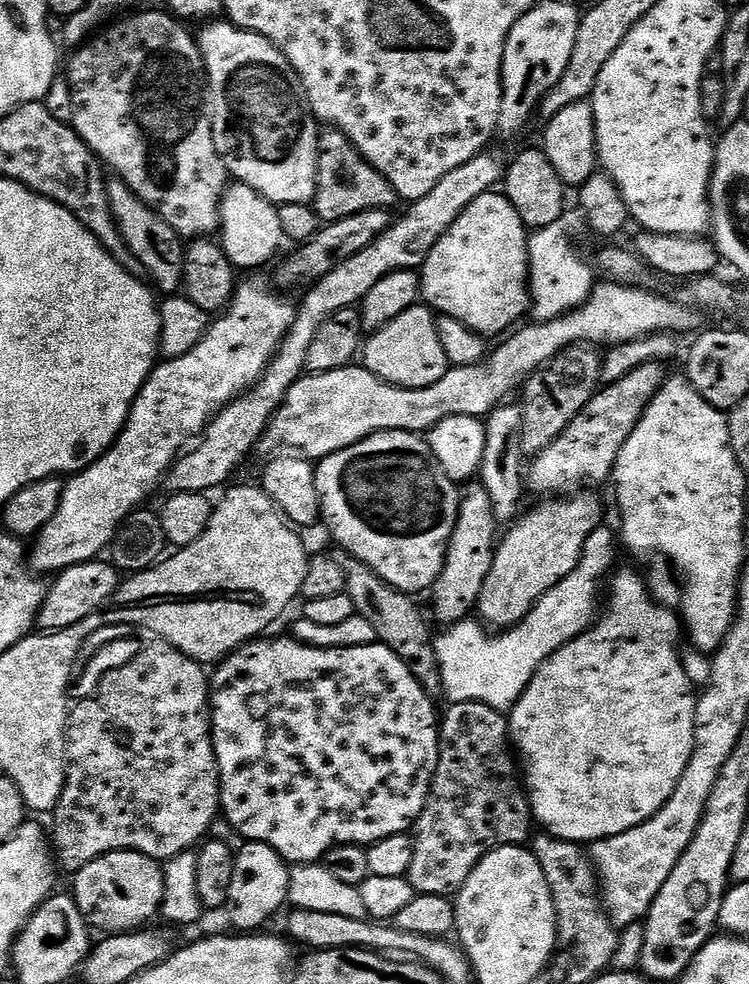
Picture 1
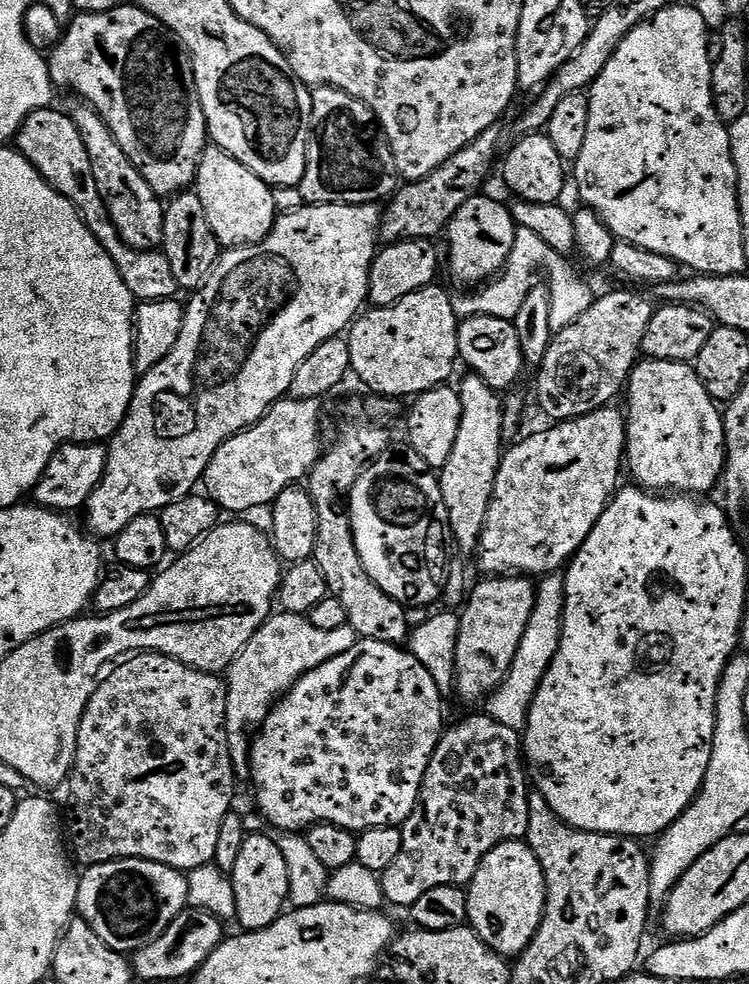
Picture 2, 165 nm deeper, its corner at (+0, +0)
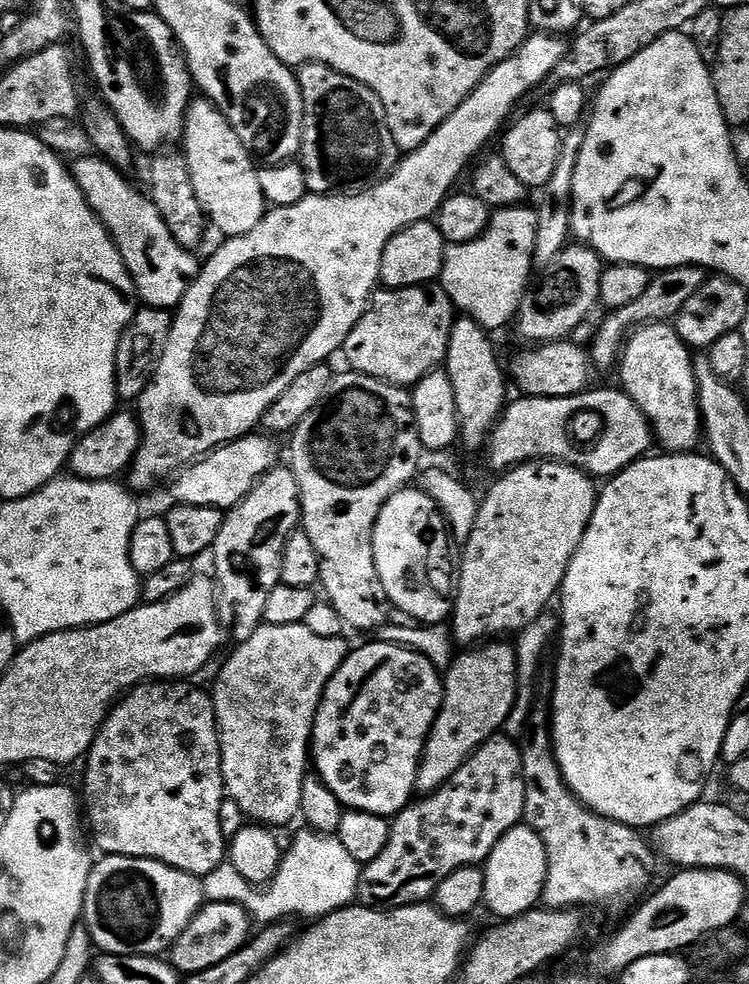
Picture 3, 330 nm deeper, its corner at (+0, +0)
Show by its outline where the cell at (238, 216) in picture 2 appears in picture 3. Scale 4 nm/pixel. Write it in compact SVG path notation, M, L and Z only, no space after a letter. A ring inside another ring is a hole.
M206 98L193 99L188 106L182 151L188 159L190 182L194 182L194 194L198 194L207 223L211 227L213 224L224 238L250 234L266 214L260 174L257 165L252 165L252 153L244 149L230 122Z

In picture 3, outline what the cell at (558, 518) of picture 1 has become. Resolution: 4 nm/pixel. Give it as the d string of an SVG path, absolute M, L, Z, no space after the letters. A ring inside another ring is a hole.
M488 642L455 657L443 673L444 704L428 735L416 775L416 792L437 792L463 764L503 729L516 705L518 652L508 642Z

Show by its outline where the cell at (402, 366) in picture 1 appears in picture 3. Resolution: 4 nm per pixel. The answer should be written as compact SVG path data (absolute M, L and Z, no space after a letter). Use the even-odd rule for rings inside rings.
M424 286L377 290L372 293L369 306L364 311L364 317L354 326L354 330L350 330L342 349L342 356L348 359L347 367L353 372L361 372L367 376L385 380L388 384L414 386L423 376L437 371L445 363L453 323L452 299L439 286L431 290Z

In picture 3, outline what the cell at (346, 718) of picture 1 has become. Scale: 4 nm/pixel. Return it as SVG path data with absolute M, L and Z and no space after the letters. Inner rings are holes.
M387 642L375 643L364 644L361 648L353 647L347 658L342 662L342 666L338 666L334 678L330 678L316 711L316 721L312 724L310 760L314 765L315 775L324 780L326 786L330 786L330 790L334 790L338 802L342 802L345 809L353 812L365 812L366 814L378 814L385 818L394 818L401 810L413 803L420 759L424 753L430 730L440 713L440 707L444 704L444 681L438 669L425 656L415 652L413 648L404 648L400 644L389 644Z

